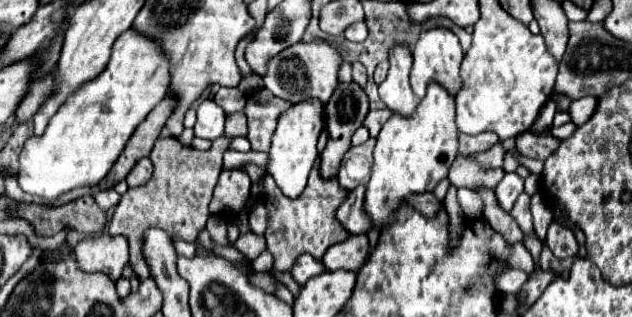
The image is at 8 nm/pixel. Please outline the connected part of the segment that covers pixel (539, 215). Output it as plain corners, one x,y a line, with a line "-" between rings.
535,193
531,197
531,213
533,213
533,225
535,225
535,233
541,241
545,241
545,233
547,233
547,227
549,223
553,221
553,215
551,211
547,209
545,205
545,197
541,193

